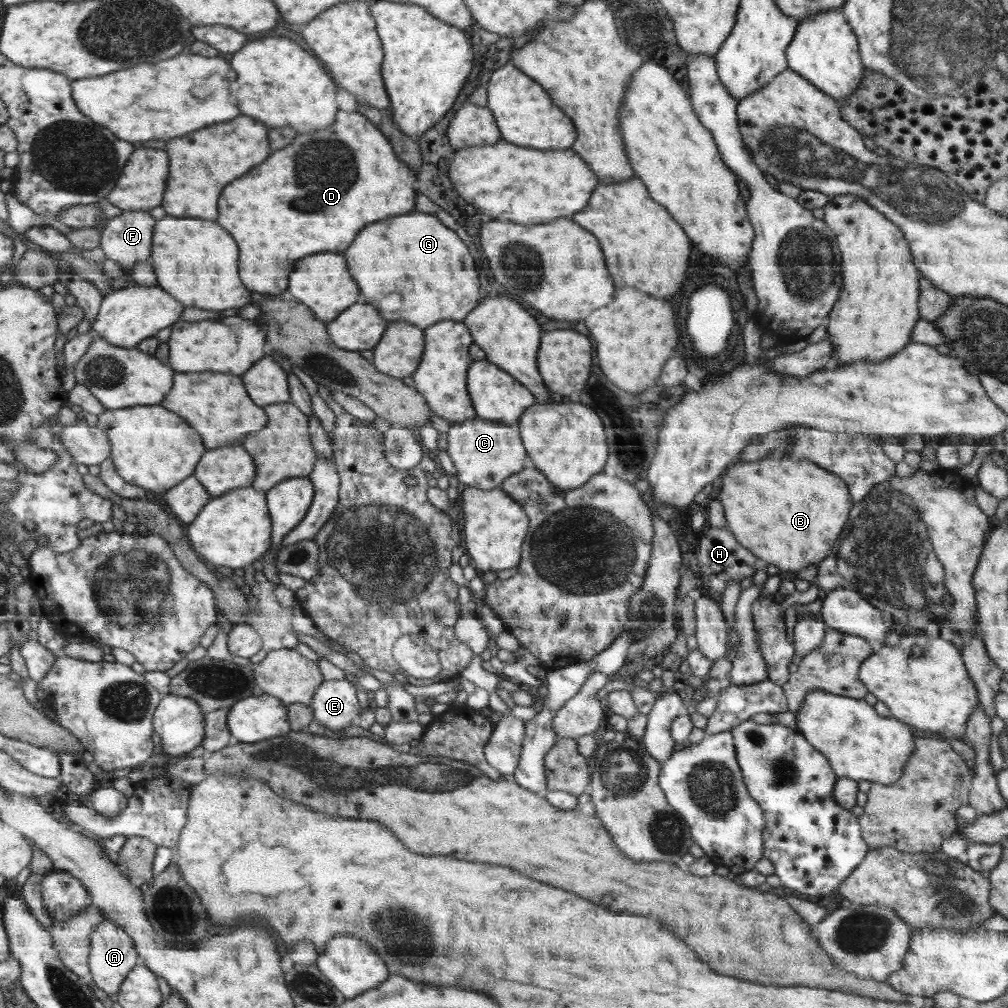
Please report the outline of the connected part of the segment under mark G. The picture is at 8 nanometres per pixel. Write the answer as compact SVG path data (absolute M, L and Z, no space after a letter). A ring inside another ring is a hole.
M410 211L406 216L374 221L358 233L343 255L350 266L349 272L354 274L353 280L358 280L358 288L362 288L360 302L374 304L386 320L406 320L426 329L446 319L463 321L480 304L480 284L466 244L429 213Z

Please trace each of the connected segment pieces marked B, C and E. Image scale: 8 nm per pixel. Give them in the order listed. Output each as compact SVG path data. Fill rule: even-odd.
M768 455L757 461L740 461L729 465L726 476L720 481L718 500L724 508L725 526L749 551L758 556L764 564L774 564L785 572L798 572L808 565L822 562L828 550L838 540L853 500L848 498L849 486L829 469L822 468L814 461L792 459L781 455Z
M488 419L451 423L447 432L448 449L461 487L492 490L529 463L517 423L506 424Z
M347 679L325 681L309 704L321 728L343 730L360 714L356 688Z

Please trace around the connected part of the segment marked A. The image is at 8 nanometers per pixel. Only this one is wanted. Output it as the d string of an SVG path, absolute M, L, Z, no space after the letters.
M106 918L106 922L102 922L92 934L91 978L106 992L120 994L130 973L138 966L138 960L140 960L140 953L136 948L134 937L130 936L130 933L118 922Z

